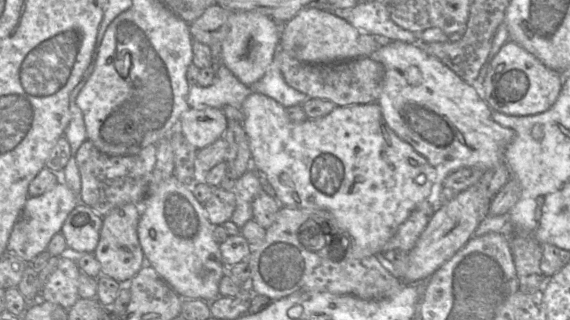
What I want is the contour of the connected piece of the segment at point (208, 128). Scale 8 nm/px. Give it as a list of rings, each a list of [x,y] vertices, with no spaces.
[[[189,107],[182,114],[176,128],[192,146],[201,150],[222,138],[226,127],[227,118],[222,109]]]

